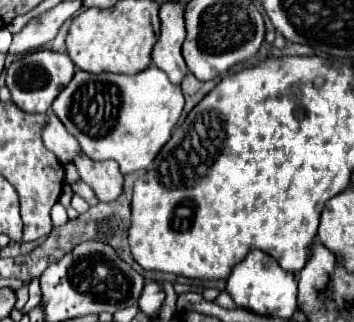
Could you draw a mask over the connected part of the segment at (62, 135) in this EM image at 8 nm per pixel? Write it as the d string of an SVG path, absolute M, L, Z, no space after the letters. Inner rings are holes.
M50 115L50 121L46 123L46 129L42 131L42 141L50 151L54 151L54 155L62 163L74 161L74 157L80 151L78 141L66 131L62 121L58 121L58 117L54 117L54 115Z

